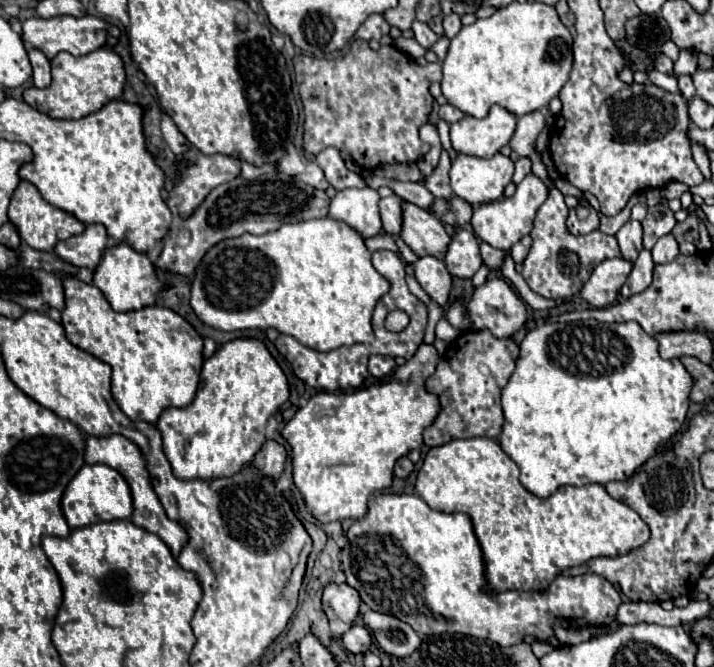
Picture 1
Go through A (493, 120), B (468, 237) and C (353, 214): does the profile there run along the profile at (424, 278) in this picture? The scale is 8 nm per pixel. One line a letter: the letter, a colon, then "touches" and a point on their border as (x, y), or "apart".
A: apart
B: touches (447, 269)
C: apart

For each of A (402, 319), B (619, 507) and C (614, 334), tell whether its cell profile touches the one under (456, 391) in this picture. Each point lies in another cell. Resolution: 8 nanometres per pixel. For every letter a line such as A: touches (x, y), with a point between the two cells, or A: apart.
A: apart
B: touches (465, 437)
C: touches (504, 386)

